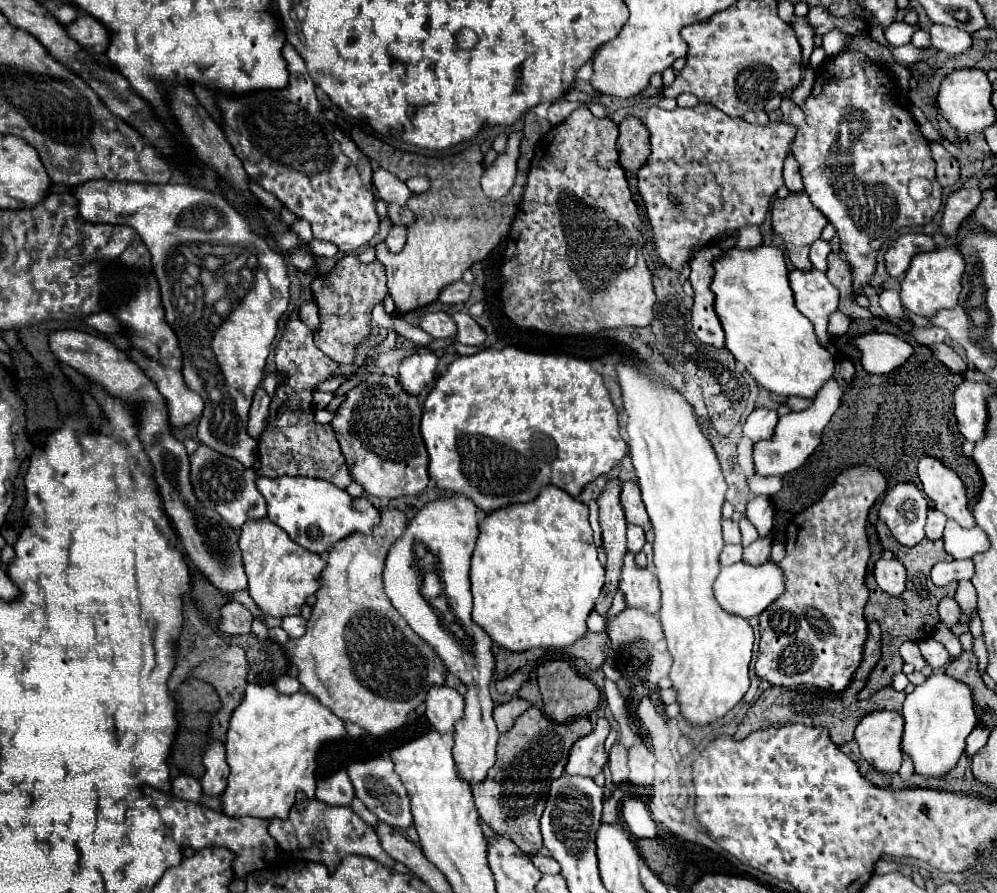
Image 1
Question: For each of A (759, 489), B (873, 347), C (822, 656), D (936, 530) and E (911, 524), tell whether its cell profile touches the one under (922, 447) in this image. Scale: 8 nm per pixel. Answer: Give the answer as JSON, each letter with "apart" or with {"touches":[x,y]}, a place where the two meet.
{"A":{"touches":[780,489]},"B":{"touches":[896,367]},"C":{"touches":[831,485]},"D":"apart","E":{"touches":[902,482]}}

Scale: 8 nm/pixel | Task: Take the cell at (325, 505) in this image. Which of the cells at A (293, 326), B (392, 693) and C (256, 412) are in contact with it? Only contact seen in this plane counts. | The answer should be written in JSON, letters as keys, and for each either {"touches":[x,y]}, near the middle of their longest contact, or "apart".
{"A":{"touches":[305,475]},"B":{"touches":[356,533]},"C":"apart"}

